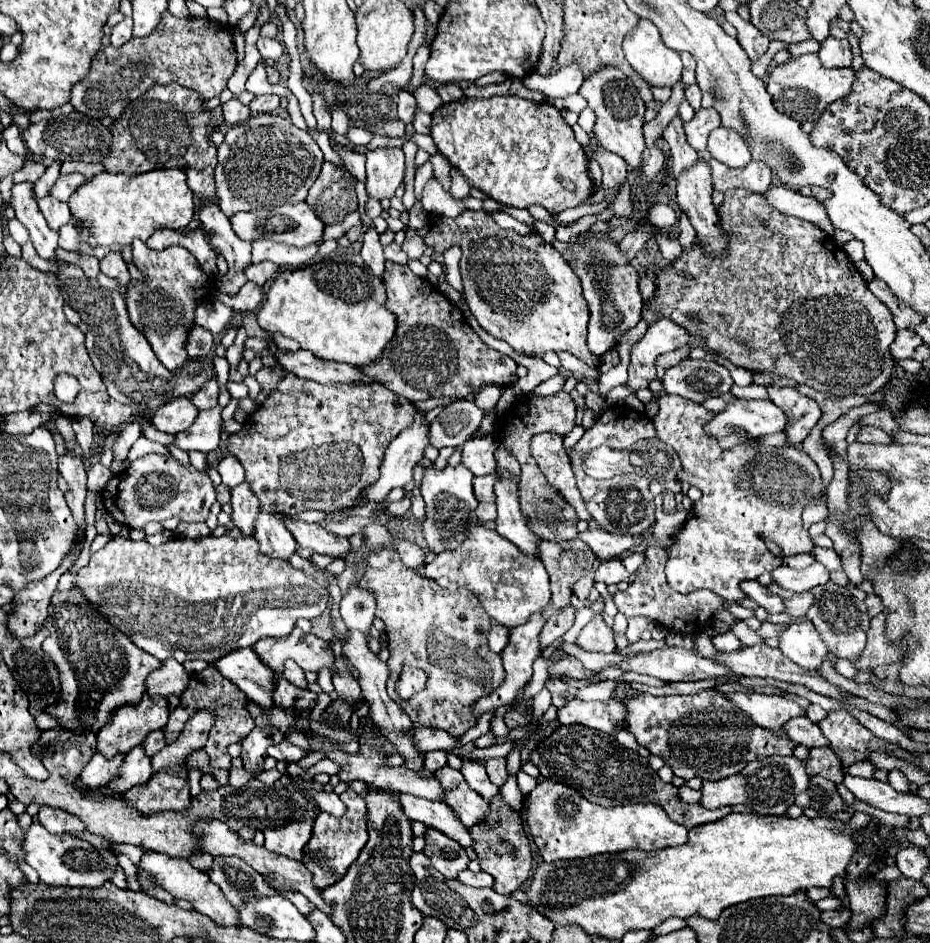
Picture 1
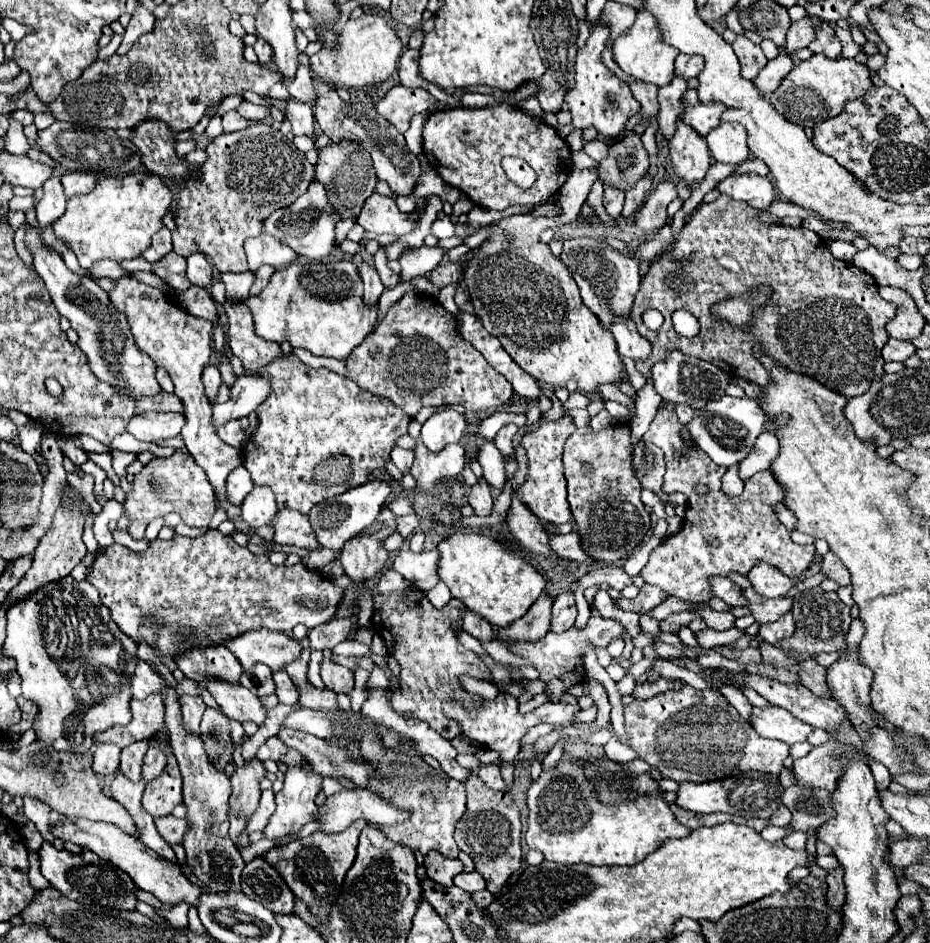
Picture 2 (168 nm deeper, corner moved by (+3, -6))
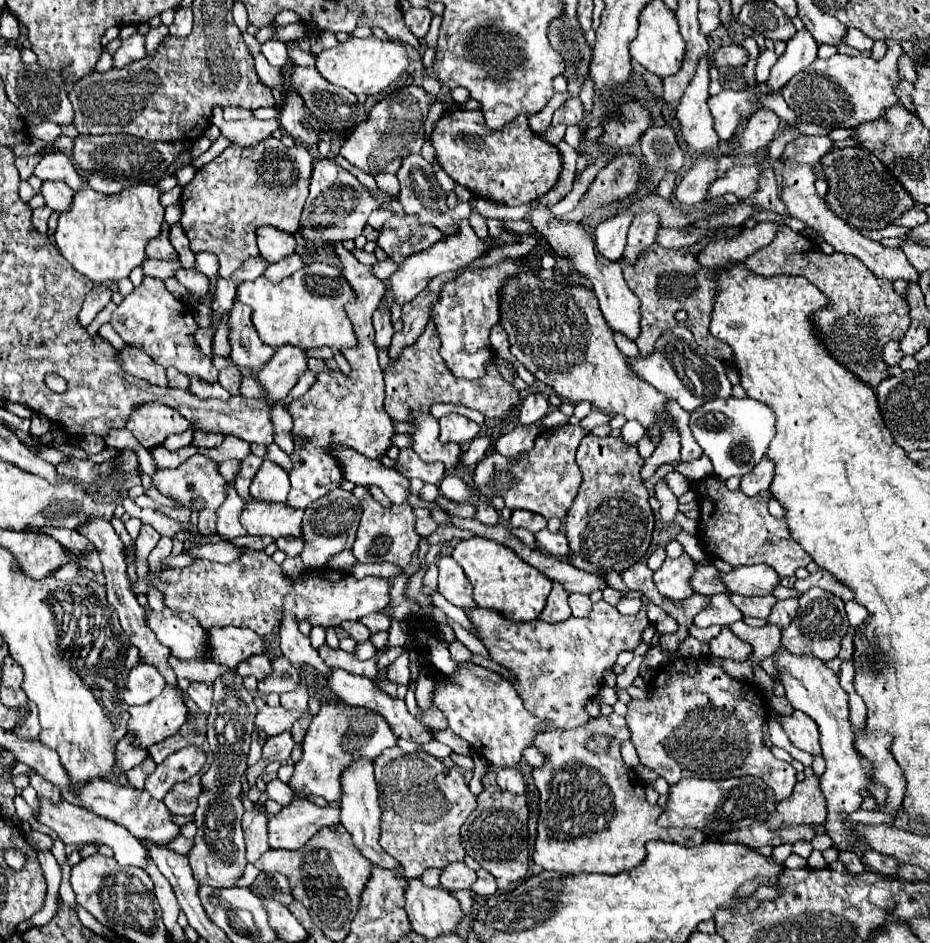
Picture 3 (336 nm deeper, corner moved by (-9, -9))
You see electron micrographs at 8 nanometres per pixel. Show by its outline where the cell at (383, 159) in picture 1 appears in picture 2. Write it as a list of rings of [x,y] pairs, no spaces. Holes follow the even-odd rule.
[[[373,193],[367,203],[363,205],[357,223],[371,233],[393,233],[393,235],[405,235],[417,227],[420,216],[426,207],[426,198],[420,198],[416,203],[416,211],[413,213],[401,213],[391,197],[383,197],[379,193]]]

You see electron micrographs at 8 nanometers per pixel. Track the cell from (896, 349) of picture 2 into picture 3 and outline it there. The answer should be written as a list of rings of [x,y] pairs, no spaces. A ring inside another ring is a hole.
[[[889,342],[889,344],[885,344],[885,348],[883,348],[883,360],[885,360],[889,366],[899,364],[903,356],[905,356],[905,354],[901,352],[899,342]]]

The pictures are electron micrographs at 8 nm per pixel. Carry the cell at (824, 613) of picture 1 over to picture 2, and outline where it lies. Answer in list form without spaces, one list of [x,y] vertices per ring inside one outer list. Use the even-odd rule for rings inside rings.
[[[813,587],[809,591],[803,591],[795,595],[793,599],[793,619],[795,619],[795,633],[789,639],[781,639],[777,643],[779,649],[789,649],[797,655],[813,655],[813,653],[823,653],[823,651],[843,651],[845,649],[845,633],[849,631],[851,625],[851,615],[849,607],[841,603],[835,591],[823,591],[821,587]]]

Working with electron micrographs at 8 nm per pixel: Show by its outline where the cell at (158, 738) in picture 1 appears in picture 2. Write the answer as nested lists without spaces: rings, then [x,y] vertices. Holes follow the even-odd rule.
[[[133,743],[131,747],[125,747],[121,751],[119,773],[125,775],[133,783],[137,783],[141,779],[141,765],[143,765],[145,751],[147,751],[147,743]]]

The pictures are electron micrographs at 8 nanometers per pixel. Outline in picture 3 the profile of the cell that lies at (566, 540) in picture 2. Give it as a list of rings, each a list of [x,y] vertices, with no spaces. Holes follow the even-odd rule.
[[[541,530],[535,534],[535,540],[541,550],[545,550],[547,554],[551,554],[555,558],[565,558],[569,554],[569,542],[563,532],[553,534],[549,530]]]

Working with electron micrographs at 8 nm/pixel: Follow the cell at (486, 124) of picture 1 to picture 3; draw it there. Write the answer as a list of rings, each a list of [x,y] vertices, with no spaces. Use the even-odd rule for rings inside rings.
[[[449,110],[437,120],[431,144],[441,168],[457,184],[463,184],[479,198],[505,206],[521,206],[547,194],[559,182],[563,170],[561,152],[535,134],[523,116],[507,122],[503,130],[491,130],[483,122],[481,110]]]

